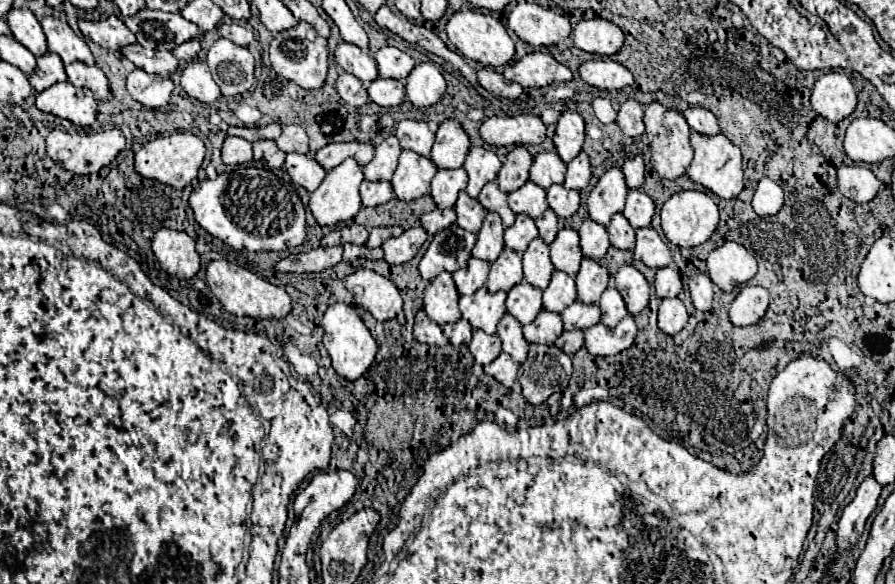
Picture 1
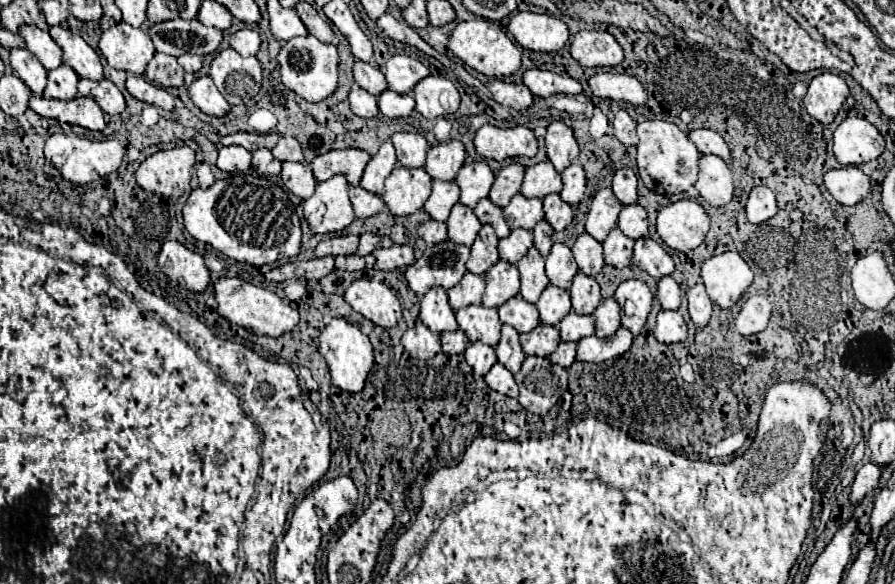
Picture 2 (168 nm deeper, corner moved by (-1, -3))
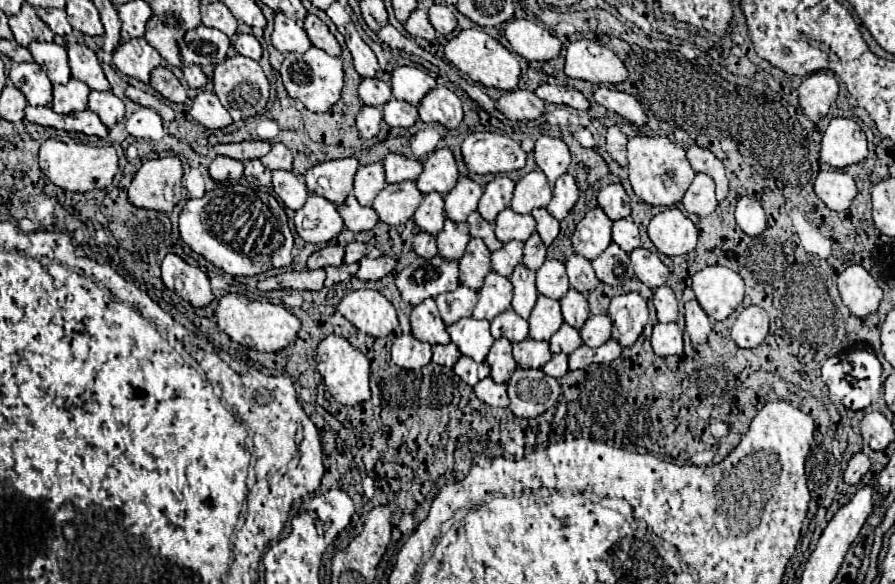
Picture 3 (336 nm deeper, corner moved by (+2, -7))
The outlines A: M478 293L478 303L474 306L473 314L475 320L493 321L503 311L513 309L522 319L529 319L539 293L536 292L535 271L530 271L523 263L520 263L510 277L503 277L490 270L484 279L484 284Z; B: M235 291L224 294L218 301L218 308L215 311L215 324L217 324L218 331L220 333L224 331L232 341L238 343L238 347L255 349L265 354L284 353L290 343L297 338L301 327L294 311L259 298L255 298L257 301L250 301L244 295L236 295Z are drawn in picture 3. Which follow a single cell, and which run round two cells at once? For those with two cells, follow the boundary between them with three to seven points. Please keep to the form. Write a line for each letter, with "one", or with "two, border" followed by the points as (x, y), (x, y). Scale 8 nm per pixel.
A: two, border (509, 277), (512, 286), (511, 308)
B: one

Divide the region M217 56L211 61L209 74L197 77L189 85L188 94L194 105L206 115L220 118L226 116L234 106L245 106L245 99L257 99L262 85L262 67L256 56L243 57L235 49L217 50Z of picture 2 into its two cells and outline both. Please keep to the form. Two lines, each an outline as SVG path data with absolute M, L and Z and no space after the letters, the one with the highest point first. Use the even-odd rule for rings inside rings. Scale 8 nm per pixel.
M235 49L217 50L209 76L230 106L245 106L245 99L257 99L262 85L262 67L256 56L243 57Z
M209 75L197 77L188 89L191 101L206 115L220 118L229 114L233 108L221 95Z

